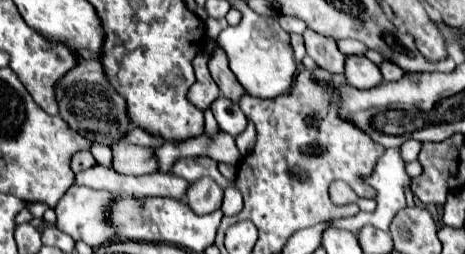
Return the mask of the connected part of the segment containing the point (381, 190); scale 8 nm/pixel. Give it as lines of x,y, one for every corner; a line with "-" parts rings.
389,148
381,160
377,162
377,168
371,176
365,178
365,182
370,184
375,190
377,190
377,210
373,214
367,214
367,212
359,212
355,218
353,218
353,224
351,224
351,218
339,218
339,220
331,220
329,228
341,228
341,230
349,230
353,234
359,234
361,228
365,226
375,226
379,230
385,230
389,232
389,226
393,222
393,218
397,216
397,212
401,212
405,208
405,190
411,186
411,178
405,170
405,160
401,158
401,150
399,148

